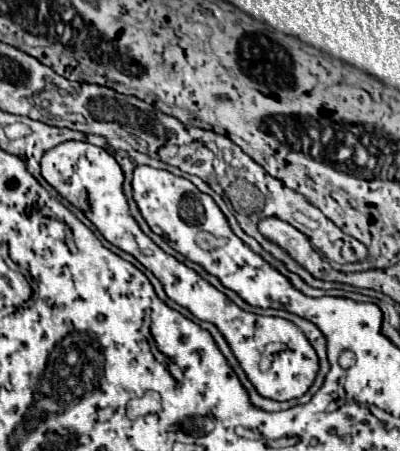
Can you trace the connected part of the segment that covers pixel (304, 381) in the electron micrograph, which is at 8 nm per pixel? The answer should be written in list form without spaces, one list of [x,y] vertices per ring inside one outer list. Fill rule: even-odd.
[[[65,141],[45,151],[41,159],[41,175],[61,197],[81,209],[111,245],[131,253],[145,269],[149,269],[163,283],[169,299],[189,309],[197,319],[211,321],[223,333],[249,381],[263,397],[289,401],[301,397],[313,385],[319,369],[319,359],[315,349],[295,323],[281,317],[265,317],[239,309],[227,295],[217,291],[193,269],[179,263],[173,255],[167,255],[141,231],[141,227],[129,213],[129,205],[123,193],[123,171],[111,153],[87,141]],[[269,343],[283,343],[287,349],[275,353],[271,367],[267,371],[261,371],[259,361]]]

